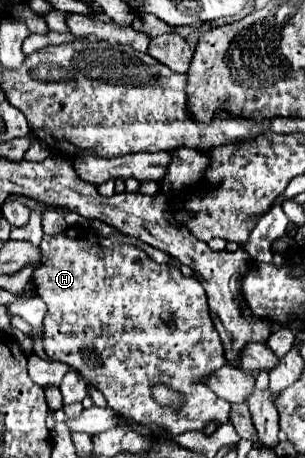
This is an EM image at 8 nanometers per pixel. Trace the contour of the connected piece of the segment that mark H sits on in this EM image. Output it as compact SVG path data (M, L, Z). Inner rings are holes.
M67 227L55 237L45 235L39 247L43 265L33 273L33 281L41 299L47 303L43 349L49 359L79 371L89 385L105 395L109 407L119 417L131 417L145 425L155 423L171 437L185 431L203 431L211 421L219 425L229 421L231 403L219 399L205 385L205 379L227 361L221 339L211 323L207 295L195 277L183 277L179 269L151 261L139 247L111 243L85 227ZM155 385L165 385L175 391L181 401L179 409L155 403Z

